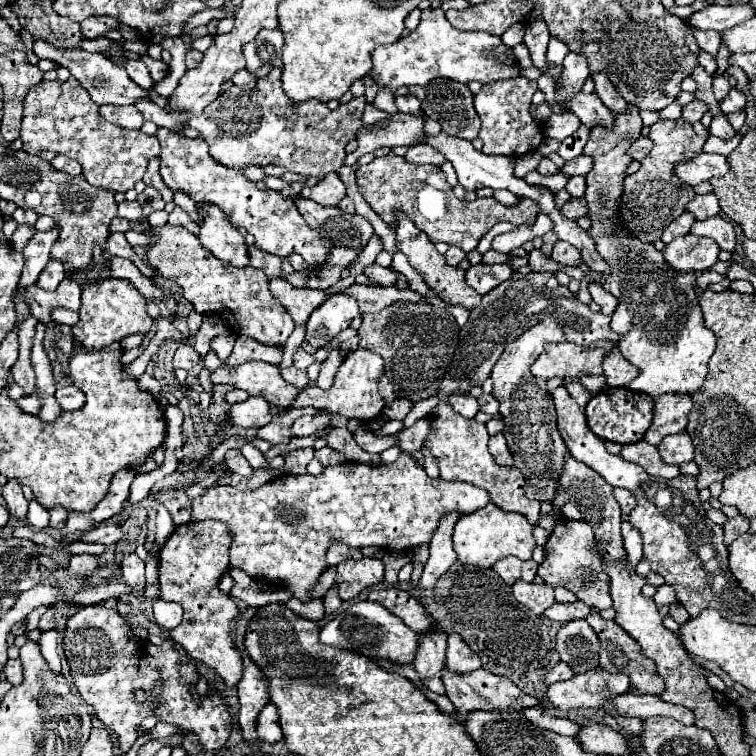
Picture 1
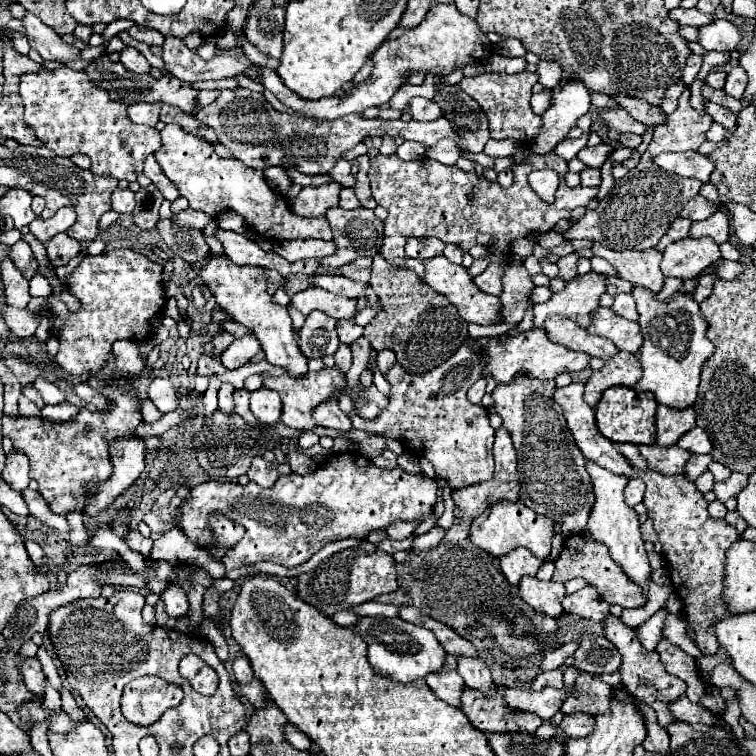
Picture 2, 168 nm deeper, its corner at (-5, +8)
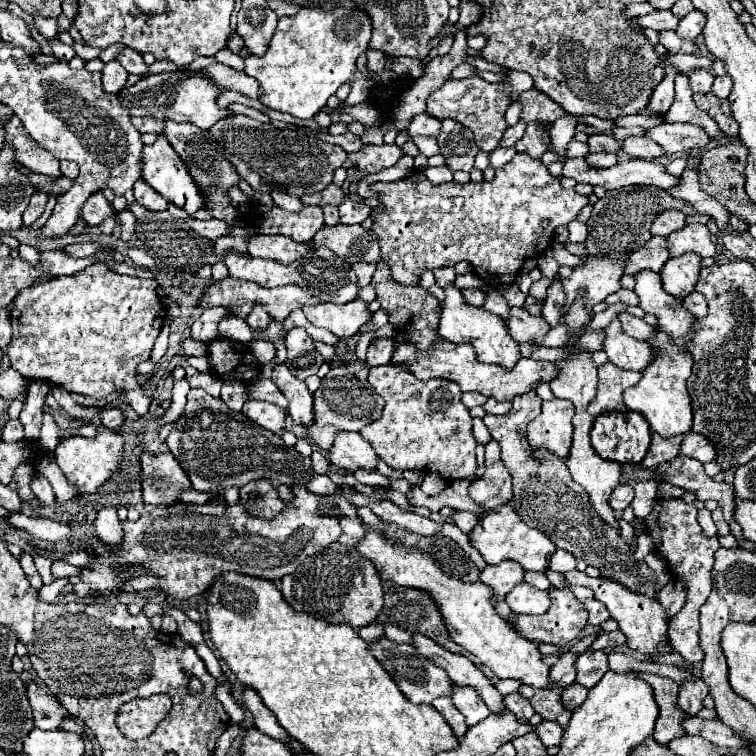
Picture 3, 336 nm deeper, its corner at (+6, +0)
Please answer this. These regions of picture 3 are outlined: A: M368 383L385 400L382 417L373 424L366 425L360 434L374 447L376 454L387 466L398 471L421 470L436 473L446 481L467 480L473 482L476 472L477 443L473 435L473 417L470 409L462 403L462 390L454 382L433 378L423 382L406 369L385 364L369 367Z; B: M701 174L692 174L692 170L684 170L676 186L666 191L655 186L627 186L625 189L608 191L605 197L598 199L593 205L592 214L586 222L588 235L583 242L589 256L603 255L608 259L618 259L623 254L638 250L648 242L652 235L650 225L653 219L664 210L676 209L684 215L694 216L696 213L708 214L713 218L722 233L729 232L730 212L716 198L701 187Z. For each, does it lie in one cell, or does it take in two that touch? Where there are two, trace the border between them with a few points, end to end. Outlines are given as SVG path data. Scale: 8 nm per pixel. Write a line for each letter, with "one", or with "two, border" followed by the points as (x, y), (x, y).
A: one
B: two, border (665, 191), (673, 197), (684, 199), (697, 212)

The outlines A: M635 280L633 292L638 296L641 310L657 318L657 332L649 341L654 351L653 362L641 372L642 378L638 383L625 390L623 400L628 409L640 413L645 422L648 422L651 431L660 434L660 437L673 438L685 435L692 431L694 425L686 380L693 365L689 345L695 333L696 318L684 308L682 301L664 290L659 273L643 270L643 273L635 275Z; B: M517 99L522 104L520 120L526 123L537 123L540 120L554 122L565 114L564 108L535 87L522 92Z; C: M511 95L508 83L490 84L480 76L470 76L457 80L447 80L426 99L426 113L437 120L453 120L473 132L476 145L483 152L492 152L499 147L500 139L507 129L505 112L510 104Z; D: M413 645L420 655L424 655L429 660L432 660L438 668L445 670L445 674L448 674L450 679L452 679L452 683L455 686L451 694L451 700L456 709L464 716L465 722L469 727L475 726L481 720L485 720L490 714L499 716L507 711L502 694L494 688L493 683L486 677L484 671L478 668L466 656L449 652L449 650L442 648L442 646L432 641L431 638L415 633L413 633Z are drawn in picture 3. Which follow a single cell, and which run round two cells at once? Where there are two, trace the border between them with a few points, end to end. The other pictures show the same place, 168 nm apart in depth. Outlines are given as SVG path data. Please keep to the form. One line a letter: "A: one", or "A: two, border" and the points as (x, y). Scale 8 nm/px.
A: two, border (657, 331), (663, 331), (680, 350), (688, 351)
B: one
C: one
D: two, border (455, 686), (467, 685), (491, 713)

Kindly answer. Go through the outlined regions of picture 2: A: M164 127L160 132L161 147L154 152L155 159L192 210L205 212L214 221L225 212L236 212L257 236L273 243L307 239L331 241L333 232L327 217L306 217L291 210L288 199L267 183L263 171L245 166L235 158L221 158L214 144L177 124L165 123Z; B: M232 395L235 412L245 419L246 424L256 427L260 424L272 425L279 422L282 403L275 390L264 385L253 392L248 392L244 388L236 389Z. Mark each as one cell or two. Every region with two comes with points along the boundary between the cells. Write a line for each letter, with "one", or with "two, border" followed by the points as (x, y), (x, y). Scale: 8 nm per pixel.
A: one
B: two, border (250, 392), (250, 412), (260, 423)

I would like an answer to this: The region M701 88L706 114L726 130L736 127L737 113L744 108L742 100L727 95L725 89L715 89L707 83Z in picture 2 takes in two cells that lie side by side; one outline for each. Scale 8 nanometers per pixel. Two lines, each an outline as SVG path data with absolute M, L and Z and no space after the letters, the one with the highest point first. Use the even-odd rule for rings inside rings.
M707 83L701 88L701 96L703 97L704 102L711 102L714 104L720 104L723 108L728 108L732 110L732 112L739 113L742 108L744 108L744 104L742 100L736 100L736 98L732 98L727 95L725 89L715 89Z
M704 102L706 114L716 123L720 124L726 130L734 130L736 127L737 113L728 108L723 108L720 104Z

